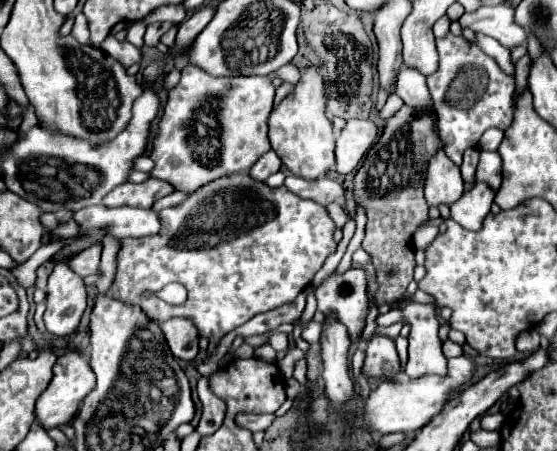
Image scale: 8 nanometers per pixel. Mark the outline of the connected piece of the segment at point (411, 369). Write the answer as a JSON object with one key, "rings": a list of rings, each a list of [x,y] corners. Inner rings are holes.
{"rings":[[[408,302],[404,306],[392,308],[388,314],[381,314],[377,317],[378,327],[388,327],[395,323],[408,324],[410,326],[410,348],[408,348],[408,364],[406,364],[406,376],[408,378],[420,378],[426,374],[446,374],[446,358],[442,354],[442,340],[438,336],[440,322],[436,318],[436,306],[434,304],[418,304]]]}

